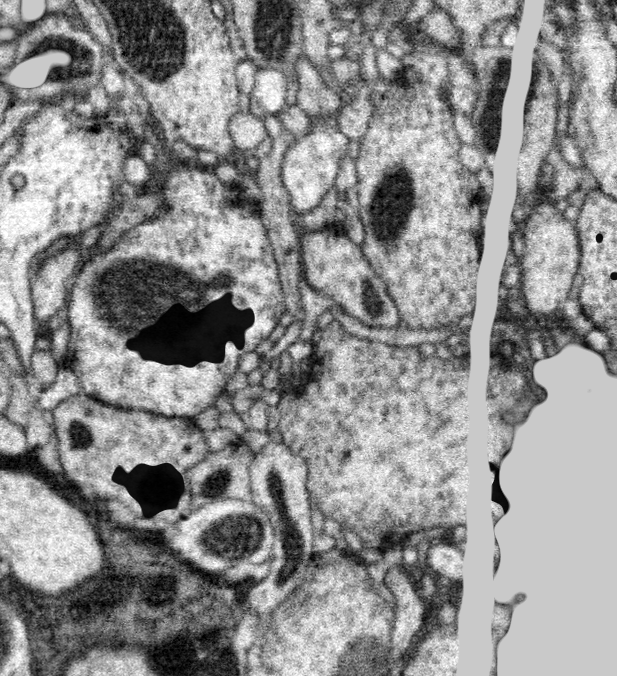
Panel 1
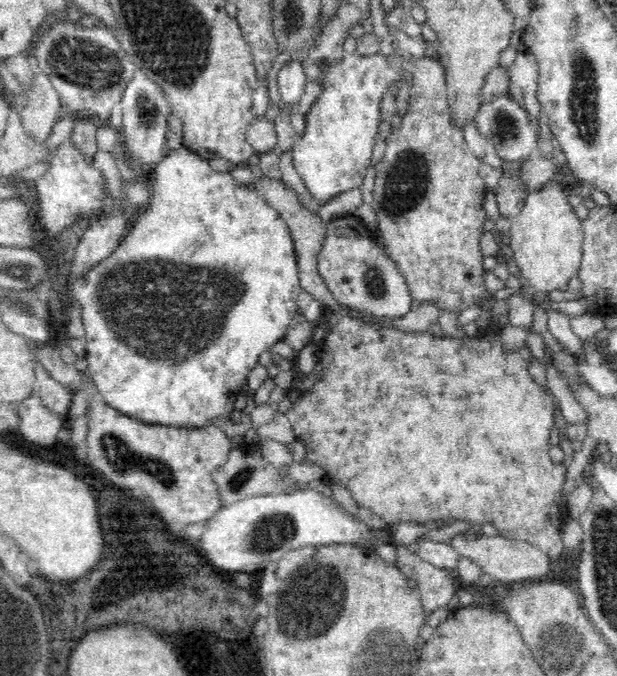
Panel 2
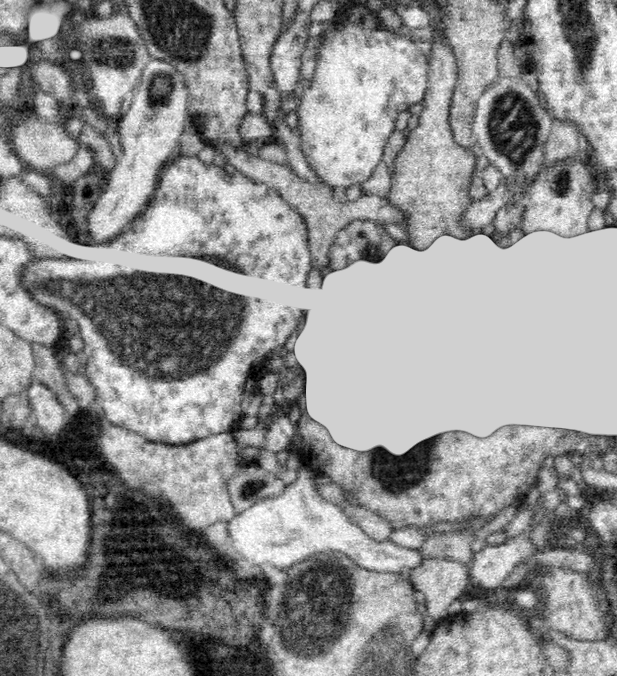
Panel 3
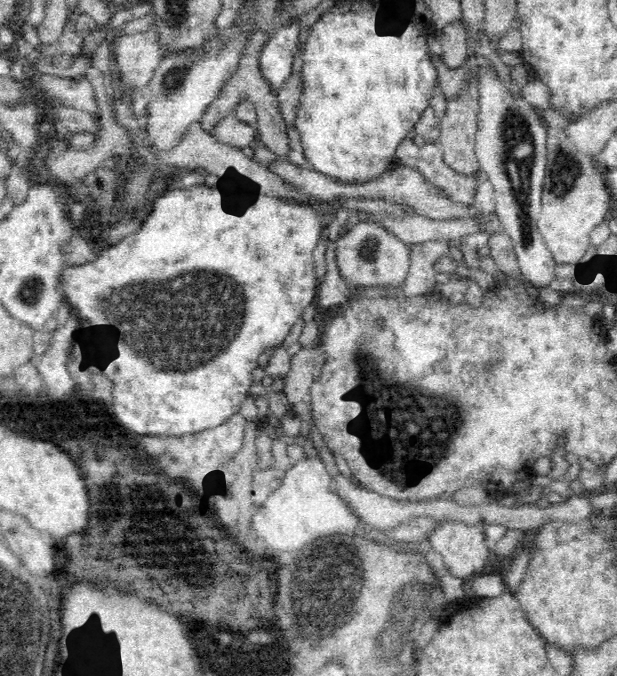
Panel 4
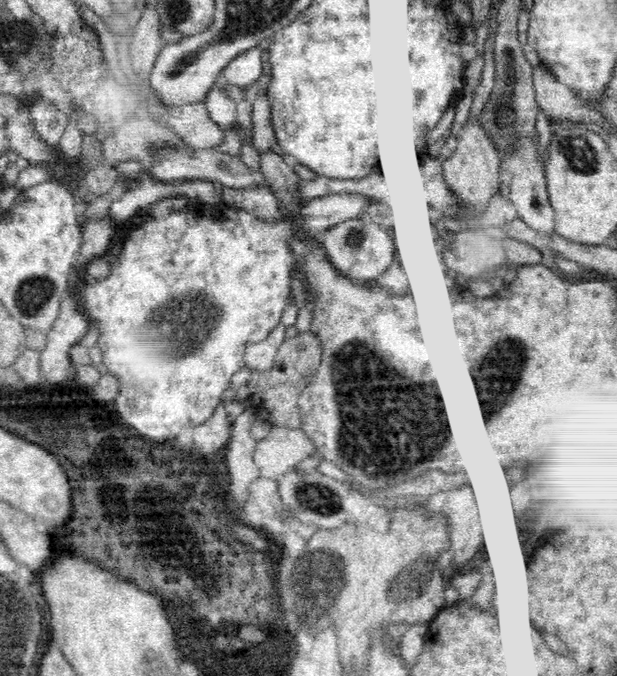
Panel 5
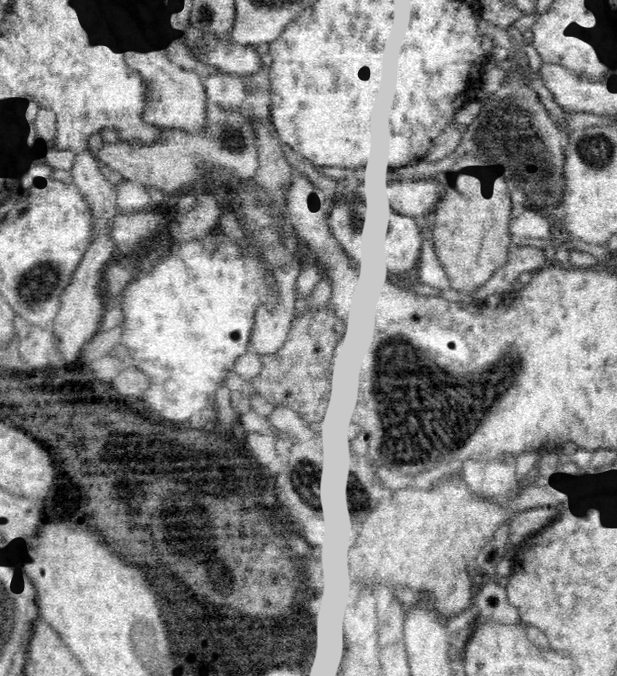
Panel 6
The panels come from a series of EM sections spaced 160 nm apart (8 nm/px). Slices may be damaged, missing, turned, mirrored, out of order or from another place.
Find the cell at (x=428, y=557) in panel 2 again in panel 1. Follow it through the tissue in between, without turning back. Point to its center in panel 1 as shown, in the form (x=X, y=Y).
(x=446, y=560)

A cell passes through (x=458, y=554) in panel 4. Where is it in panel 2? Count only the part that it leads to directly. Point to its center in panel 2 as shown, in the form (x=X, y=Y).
(x=436, y=586)

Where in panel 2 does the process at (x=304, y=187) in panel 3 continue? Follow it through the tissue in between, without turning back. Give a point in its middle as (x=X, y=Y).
(x=307, y=229)

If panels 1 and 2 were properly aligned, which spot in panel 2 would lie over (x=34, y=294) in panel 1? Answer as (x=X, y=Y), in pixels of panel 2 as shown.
(x=57, y=296)

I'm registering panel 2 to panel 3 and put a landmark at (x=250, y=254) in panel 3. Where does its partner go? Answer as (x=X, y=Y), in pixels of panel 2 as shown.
(x=248, y=263)

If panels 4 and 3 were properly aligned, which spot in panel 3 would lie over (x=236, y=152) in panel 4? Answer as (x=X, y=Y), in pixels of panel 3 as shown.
(x=238, y=143)

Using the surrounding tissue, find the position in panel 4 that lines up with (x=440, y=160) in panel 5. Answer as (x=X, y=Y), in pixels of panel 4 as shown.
(x=426, y=163)

